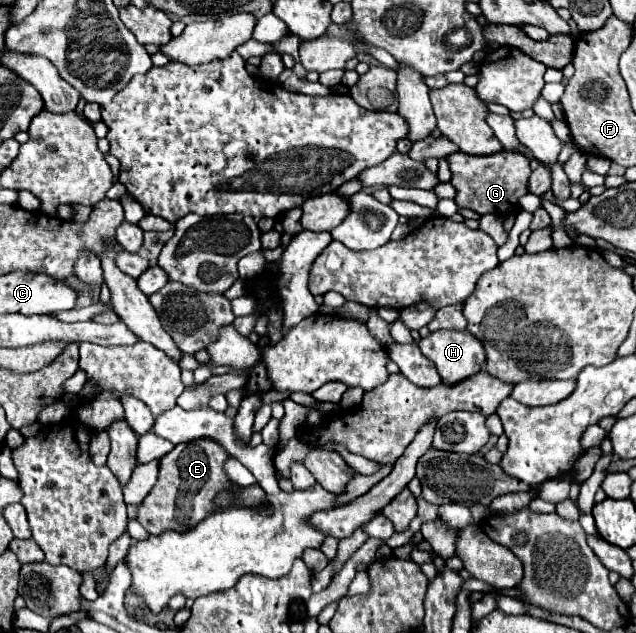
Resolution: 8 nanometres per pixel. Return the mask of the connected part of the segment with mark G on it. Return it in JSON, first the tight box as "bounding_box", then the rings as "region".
{"bounding_box":[447,152,531,216],"region":[[[455,152],[447,156],[451,168],[451,184],[457,190],[455,202],[461,208],[475,210],[477,214],[497,214],[505,216],[509,210],[517,208],[517,200],[527,194],[527,180],[531,174],[529,160],[523,154],[515,152],[499,152],[491,156],[469,156],[463,152]]]}

